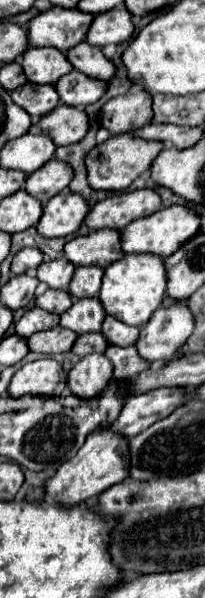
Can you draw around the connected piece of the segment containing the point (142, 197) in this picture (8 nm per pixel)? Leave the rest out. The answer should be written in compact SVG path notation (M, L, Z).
M140 189L132 193L118 193L104 201L98 201L90 213L84 217L84 223L90 231L98 229L122 229L130 221L148 217L162 207L160 195L152 189Z

